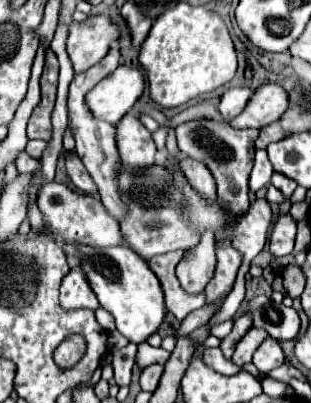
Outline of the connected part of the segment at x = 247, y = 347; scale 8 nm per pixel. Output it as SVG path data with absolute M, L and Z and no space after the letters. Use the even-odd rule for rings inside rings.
M250 327L250 331L240 339L240 343L236 345L236 351L234 351L234 357L232 361L242 367L246 363L252 361L252 355L254 351L262 345L262 341L268 337L268 333L264 329L258 329L258 327Z

